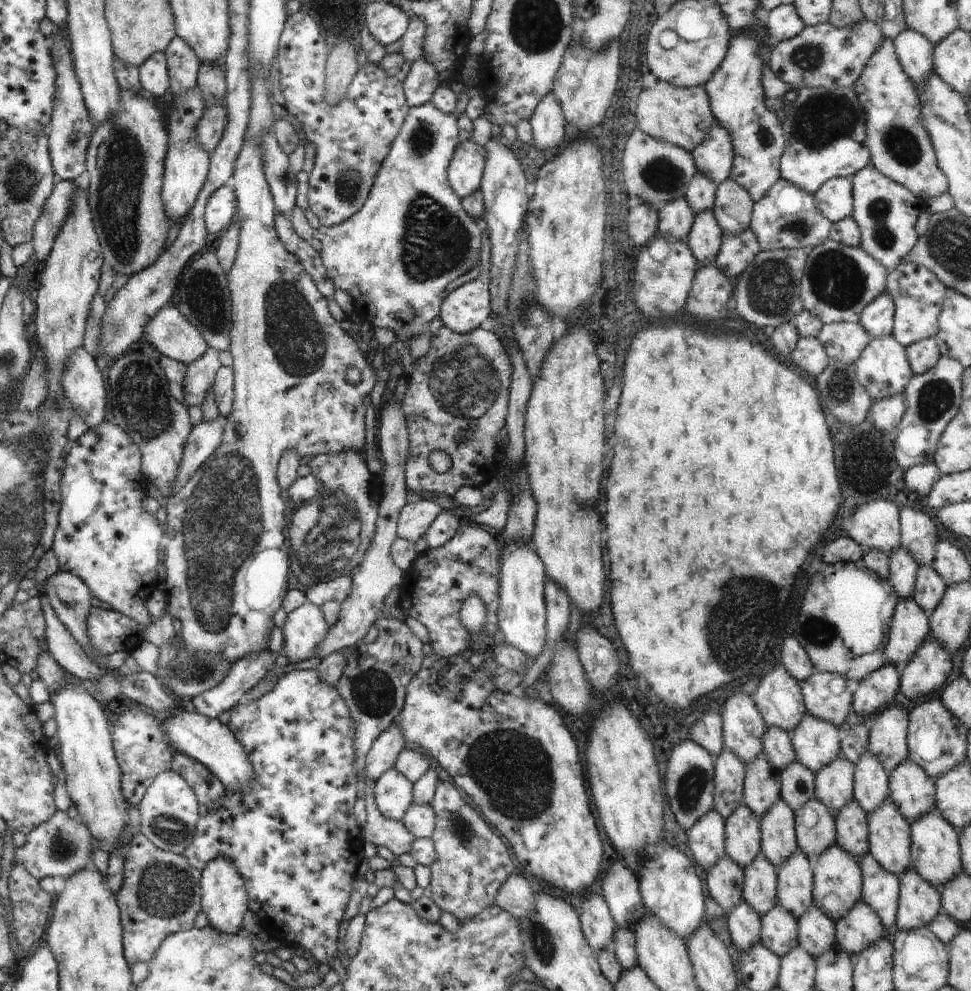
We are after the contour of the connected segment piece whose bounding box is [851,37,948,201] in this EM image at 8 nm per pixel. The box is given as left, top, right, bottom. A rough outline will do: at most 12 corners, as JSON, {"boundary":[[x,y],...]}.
{"boundary":[[886,37],[854,88],[883,176],[948,191],[918,92]]}

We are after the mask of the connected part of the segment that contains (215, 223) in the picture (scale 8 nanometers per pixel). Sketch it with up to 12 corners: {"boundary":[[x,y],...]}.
{"boundary":[[231,184],[210,194],[204,210],[207,233],[219,236],[235,221]]}

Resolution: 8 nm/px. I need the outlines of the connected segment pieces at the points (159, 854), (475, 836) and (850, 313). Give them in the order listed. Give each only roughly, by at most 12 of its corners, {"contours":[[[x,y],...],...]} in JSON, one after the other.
{"contours":[[[145,834],[114,893],[128,967],[201,912],[201,871]],[[448,782],[430,802],[431,900],[462,922],[517,869]],[[827,239],[807,251],[803,310],[859,322],[888,270]]]}

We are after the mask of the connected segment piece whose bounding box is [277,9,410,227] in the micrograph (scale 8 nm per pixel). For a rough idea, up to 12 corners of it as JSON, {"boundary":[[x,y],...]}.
{"boundary":[[302,9],[278,48],[284,108],[316,146],[309,209],[364,206],[408,116],[401,78],[360,67],[324,102],[329,52]]}

